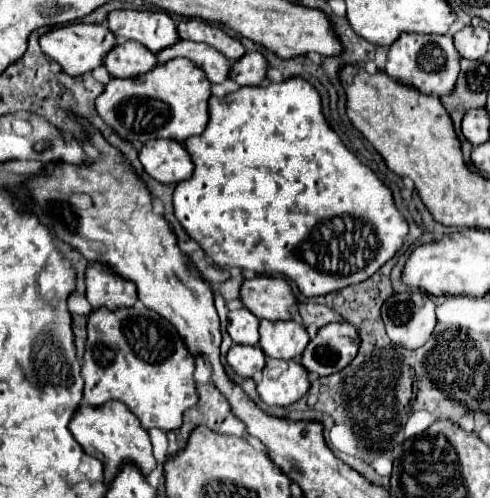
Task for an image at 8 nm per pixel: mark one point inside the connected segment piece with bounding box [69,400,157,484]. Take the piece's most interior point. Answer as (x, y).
(111, 433)

